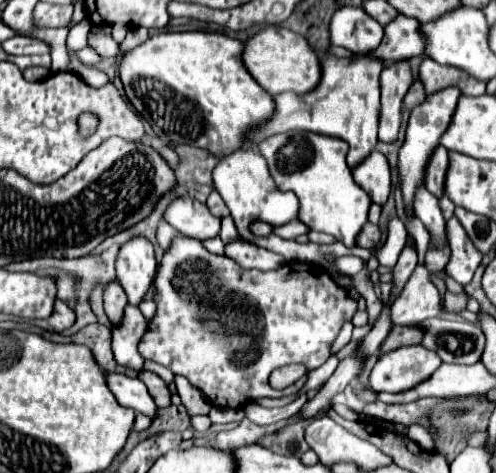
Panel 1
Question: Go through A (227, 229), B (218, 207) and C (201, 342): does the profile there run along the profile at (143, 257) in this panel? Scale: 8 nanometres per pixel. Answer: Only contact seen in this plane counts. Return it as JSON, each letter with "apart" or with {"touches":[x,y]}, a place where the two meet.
{"A":"apart","B":"apart","C":{"touches":[154,276]}}

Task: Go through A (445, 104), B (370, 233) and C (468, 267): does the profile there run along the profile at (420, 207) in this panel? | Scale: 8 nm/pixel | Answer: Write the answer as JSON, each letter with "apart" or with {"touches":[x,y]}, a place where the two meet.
{"A":{"touches":[414,196]},"B":"apart","C":{"touches":[445,232]}}

